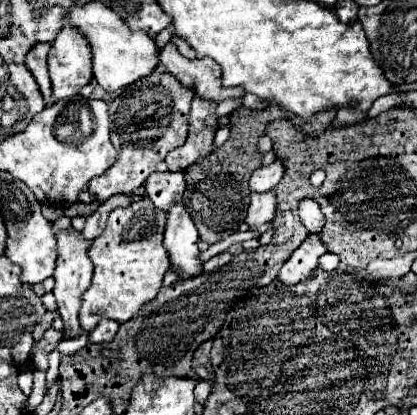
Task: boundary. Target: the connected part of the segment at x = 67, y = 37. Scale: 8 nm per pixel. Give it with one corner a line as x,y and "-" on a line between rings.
66,25
48,53
48,71
56,99
72,99
92,79
92,49
86,37

